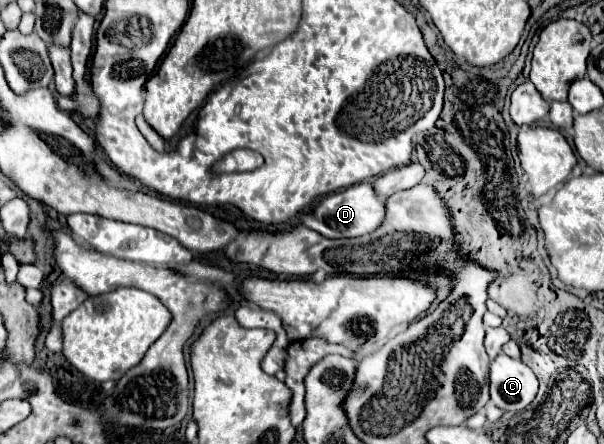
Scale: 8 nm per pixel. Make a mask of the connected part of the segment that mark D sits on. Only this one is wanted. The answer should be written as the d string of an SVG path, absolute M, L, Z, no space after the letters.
M361 182L347 190L325 196L309 214L301 214L299 220L303 226L319 232L325 238L355 238L373 232L381 224L383 216L385 216L383 200L377 198L369 182Z

